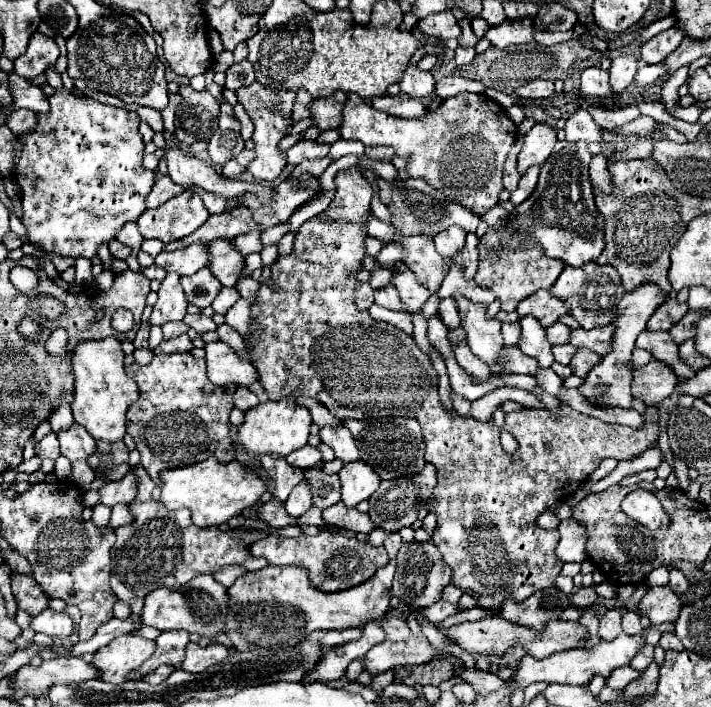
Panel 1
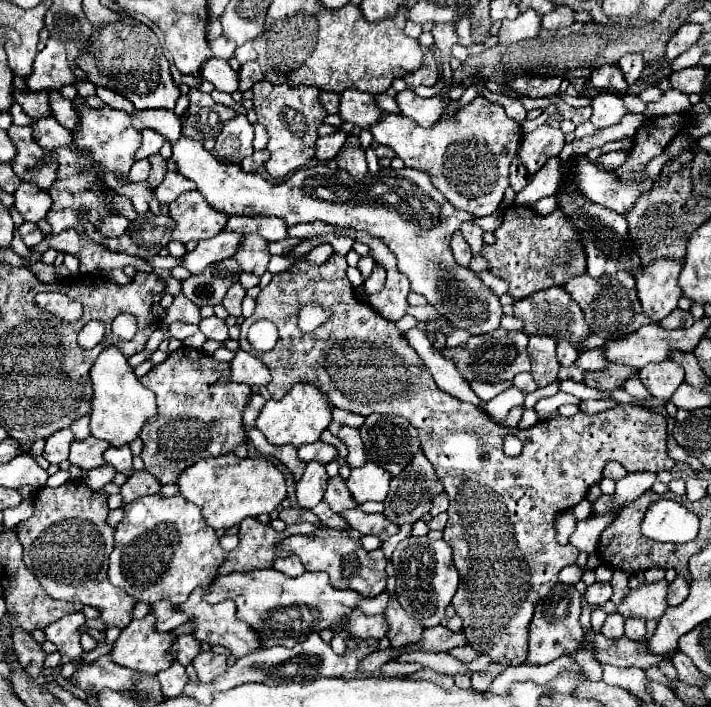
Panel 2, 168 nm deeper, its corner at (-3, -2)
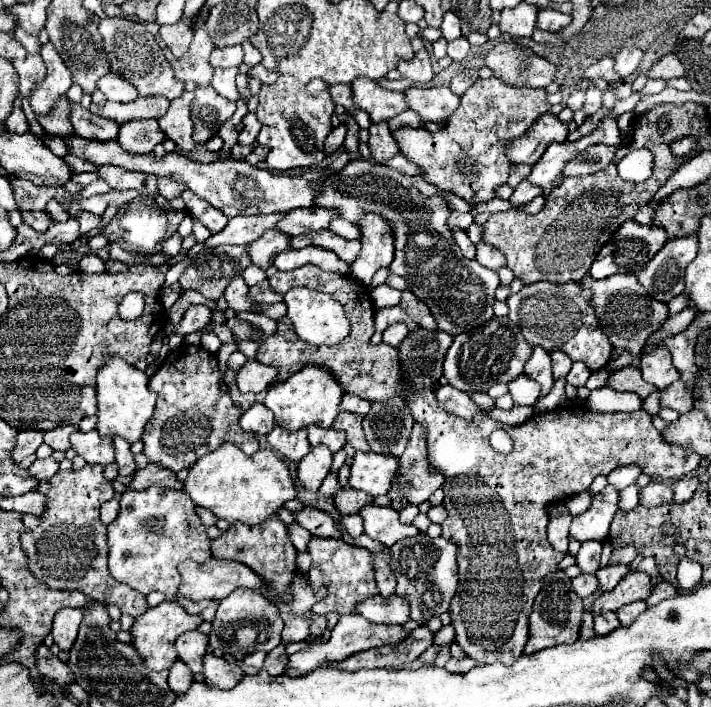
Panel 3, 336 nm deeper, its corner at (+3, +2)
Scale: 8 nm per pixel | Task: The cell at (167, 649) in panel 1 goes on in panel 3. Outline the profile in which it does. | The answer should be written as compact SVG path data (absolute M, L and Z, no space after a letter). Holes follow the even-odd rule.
M188 631L182 633L176 639L176 651L180 661L184 661L192 673L200 675L202 673L202 659L208 647L208 637L200 631Z

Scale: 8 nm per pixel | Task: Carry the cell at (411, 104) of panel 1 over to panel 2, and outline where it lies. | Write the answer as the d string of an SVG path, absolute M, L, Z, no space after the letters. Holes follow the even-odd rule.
M404 89L396 95L396 105L402 115L414 119L422 127L432 127L442 117L442 109L444 109L442 97L436 95L436 97L424 99L410 89Z

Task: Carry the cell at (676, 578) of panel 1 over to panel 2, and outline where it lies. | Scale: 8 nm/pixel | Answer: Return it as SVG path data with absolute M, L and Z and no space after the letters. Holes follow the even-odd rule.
M676 575L676 579L670 583L670 595L668 605L680 605L686 599L688 593L688 581L684 575Z

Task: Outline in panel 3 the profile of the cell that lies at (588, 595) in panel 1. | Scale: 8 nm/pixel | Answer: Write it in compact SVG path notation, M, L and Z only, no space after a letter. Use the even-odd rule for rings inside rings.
M608 565L608 567L602 567L596 577L598 577L598 583L600 583L600 589L602 591L612 591L620 579L624 579L628 575L630 567L628 565Z

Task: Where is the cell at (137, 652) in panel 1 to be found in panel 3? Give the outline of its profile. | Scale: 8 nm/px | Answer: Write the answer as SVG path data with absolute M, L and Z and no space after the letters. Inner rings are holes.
M164 601L158 607L148 609L144 615L140 615L132 627L134 633L134 647L136 651L144 657L144 661L148 663L148 669L154 671L162 671L162 669L170 669L172 661L178 659L174 641L178 639L178 635L182 635L184 631L194 631L200 627L202 623L202 615L190 615L184 611L184 607L176 601Z

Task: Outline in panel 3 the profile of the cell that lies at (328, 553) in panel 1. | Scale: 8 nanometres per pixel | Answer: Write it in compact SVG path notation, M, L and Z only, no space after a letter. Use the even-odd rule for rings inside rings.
M312 537L310 545L308 545L308 553L312 555L312 567L308 573L308 577L310 577L308 581L314 591L320 591L322 587L326 589L326 597L322 601L314 603L314 607L312 607L312 611L316 615L326 615L326 613L352 615L352 613L356 613L356 603L378 593L372 555L368 549L348 545L342 539Z

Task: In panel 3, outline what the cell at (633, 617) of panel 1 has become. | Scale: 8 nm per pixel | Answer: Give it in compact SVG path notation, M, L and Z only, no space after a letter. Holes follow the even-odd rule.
M634 601L634 603L624 605L624 609L618 609L618 611L616 611L620 625L622 625L622 627L628 627L644 609L646 609L646 601Z

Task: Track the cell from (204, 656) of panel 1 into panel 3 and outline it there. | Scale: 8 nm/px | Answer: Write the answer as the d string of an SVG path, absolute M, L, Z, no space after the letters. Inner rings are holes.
M208 653L204 657L204 677L206 677L206 683L212 687L232 689L234 685L240 683L240 677L244 677L244 671L238 665Z

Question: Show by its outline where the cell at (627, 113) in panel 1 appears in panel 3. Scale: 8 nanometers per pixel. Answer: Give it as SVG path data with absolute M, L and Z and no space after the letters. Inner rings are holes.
M590 85L586 89L586 101L584 101L584 113L592 115L602 107L602 91L596 85Z

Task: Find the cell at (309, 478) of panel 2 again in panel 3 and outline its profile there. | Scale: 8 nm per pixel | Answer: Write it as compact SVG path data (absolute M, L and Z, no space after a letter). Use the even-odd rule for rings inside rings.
M316 445L298 465L298 481L306 491L318 491L332 465L332 451L326 445Z

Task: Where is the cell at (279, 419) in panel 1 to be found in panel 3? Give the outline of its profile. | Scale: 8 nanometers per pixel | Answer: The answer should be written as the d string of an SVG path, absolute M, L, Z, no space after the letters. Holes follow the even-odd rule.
M310 365L298 371L296 375L292 375L288 381L272 385L272 389L268 389L264 405L274 413L276 423L288 431L296 431L308 425L332 427L332 421L340 413L342 395L344 395L344 389L340 389L340 383L330 373L330 369Z

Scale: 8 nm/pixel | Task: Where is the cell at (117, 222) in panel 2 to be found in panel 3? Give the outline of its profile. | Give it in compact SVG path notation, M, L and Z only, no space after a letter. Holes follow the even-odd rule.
M80 211L76 219L78 219L78 223L80 223L80 235L86 235L90 229L98 227L100 221L102 221L102 217L96 217L96 215L88 213L88 211Z

